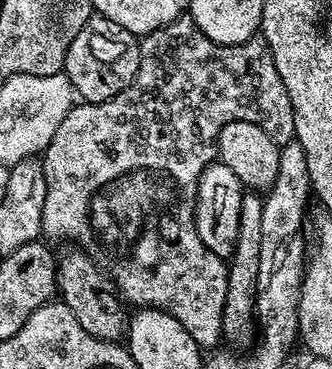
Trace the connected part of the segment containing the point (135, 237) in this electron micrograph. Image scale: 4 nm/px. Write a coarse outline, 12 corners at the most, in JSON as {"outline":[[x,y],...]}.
{"outline":[[188,16],[41,158],[42,235],[126,303],[223,338],[197,181],[228,122],[295,120],[260,36]]}

